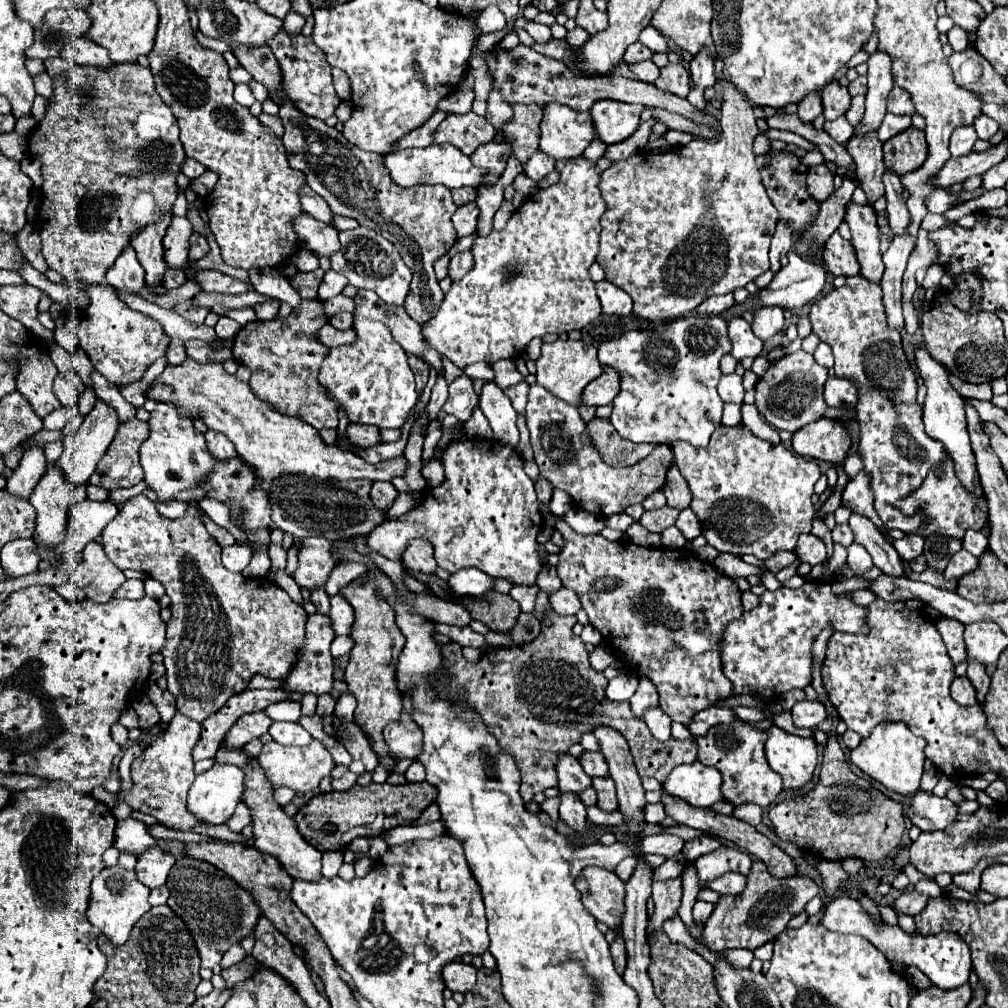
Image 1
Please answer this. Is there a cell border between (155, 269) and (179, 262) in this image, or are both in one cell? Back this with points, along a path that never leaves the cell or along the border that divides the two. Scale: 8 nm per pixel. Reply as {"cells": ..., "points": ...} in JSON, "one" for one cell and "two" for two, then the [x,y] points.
{"cells":"two","points":[[169,268],[165,256],[163,240],[167,228],[170,226],[172,216]]}

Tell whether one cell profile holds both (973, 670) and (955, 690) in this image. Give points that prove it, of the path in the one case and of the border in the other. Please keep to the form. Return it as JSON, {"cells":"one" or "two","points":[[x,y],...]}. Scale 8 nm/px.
{"cells":"two","points":[[966,676],[968,676],[968,679],[970,679],[970,681],[972,682],[973,688],[976,690],[976,699],[978,705]]}

